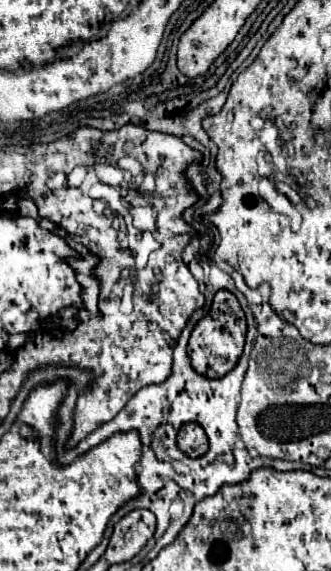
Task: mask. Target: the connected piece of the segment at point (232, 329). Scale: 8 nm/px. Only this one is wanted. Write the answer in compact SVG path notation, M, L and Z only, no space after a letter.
M219 291L211 303L209 313L203 319L199 319L191 331L191 337L187 343L187 355L189 355L191 367L199 375L205 375L209 379L223 377L239 361L245 345L245 333L247 333L247 325L245 325L245 315L239 301L235 299L233 293Z

